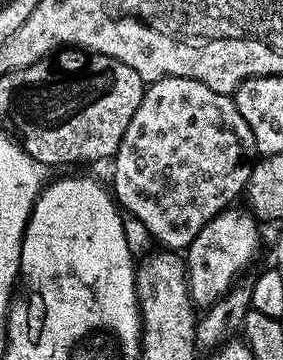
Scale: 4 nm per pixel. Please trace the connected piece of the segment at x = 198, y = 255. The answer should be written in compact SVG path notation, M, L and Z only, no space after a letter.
M229 207L222 210L198 235L186 250L188 294L200 307L209 307L224 297L241 280L240 272L251 263L260 249L260 229L257 218L247 208Z

